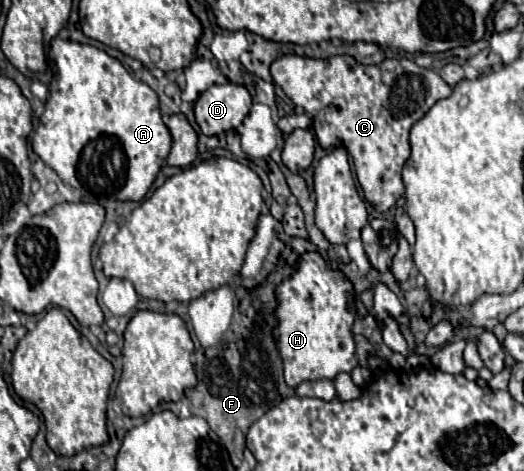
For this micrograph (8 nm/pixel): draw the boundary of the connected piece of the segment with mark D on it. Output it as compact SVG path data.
M211 85L195 101L195 121L205 135L219 135L239 127L251 109L251 95L243 85Z

